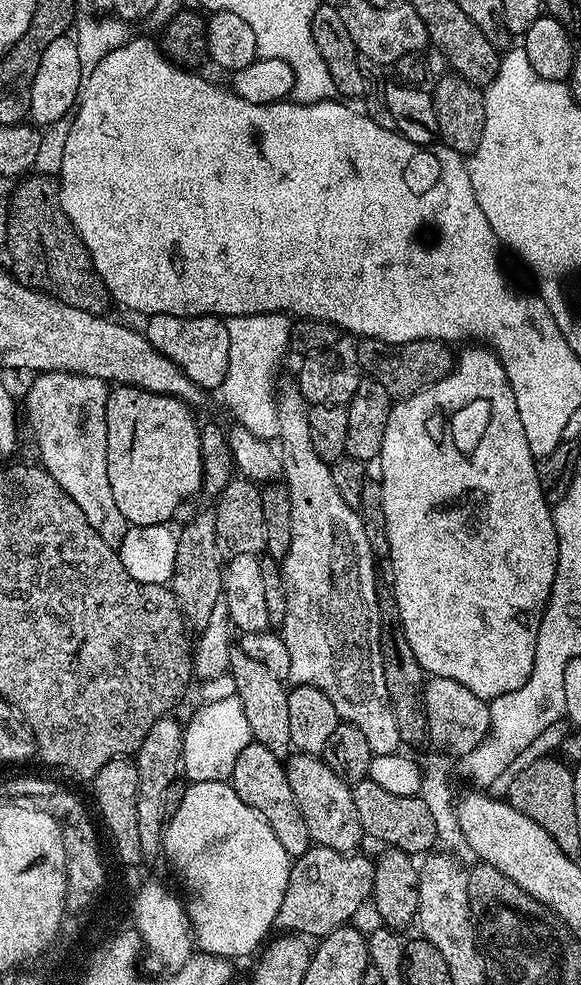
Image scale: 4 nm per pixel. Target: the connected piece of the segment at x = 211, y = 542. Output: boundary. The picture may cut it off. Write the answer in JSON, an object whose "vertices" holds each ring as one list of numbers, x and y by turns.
{"vertices":[[205,510,194,518,194,522,183,525,179,529,176,545,178,554,174,558,174,574,170,581,172,593,180,611,196,626,202,626,210,618,210,610,222,599,224,590,224,569,222,557,218,550,218,534,216,533,216,513]]}

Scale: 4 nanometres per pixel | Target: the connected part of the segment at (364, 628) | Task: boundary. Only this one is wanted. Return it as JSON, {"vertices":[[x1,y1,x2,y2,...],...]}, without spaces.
{"vertices":[[292,382,292,384,281,383,279,385,276,394,276,405,278,406,278,430,280,435,278,437,278,452,282,457,282,480,288,489,290,494,290,550,286,552,286,558,280,565,280,573,284,575,284,585,286,586,286,618,282,625,282,635,286,642,286,650,290,650,290,674,288,680,293,685,297,684,309,684,314,686,318,690,322,690,322,694,326,694,326,698,330,698,330,702,334,702,334,710,340,715,341,721,346,724,353,724,358,726,358,730,362,730,363,736,366,737,366,742,370,742,370,750,373,756,390,756,393,755,401,747,400,735,398,734,398,726,396,725,396,719,392,713,392,707,390,706,390,698,386,694,386,677,382,675,382,650,380,649,380,615,378,614,378,583,376,584,376,564,378,564,377,557,373,556,370,550,370,542,366,542,366,530,362,530,362,522,360,521,359,511,353,505,342,502,342,498,338,495,338,490,334,486,334,478,332,477,332,470,328,463,322,458,318,458,318,453,314,450,314,442,310,442,310,422,308,421,308,409,310,407,307,400,305,400,303,394,300,393,299,383]]}

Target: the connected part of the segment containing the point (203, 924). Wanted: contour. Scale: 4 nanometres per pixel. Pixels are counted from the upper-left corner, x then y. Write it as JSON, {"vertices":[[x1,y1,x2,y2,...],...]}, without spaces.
{"vertices":[[222,780,189,783,186,798,182,798,182,806,178,806,175,814,167,817,162,852,165,857,168,855,184,887,182,896,186,901,188,920,192,924,195,947,200,952,225,958,259,953,269,939,268,931,273,931,292,869,292,860,286,854,282,842,278,842,274,830,270,830,266,818,262,818,258,810,246,806,246,802,238,798,231,783]]}

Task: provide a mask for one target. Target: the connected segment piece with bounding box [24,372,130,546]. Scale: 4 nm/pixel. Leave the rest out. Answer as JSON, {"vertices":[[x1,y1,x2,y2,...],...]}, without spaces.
{"vertices":[[41,372,31,377,32,385,28,388,28,397,24,404,28,407,28,420,36,434,36,444,40,447,39,463,52,475,54,482,78,502,78,510,86,514,86,522,98,530,102,542,119,546,129,530,129,522,118,510,114,502,114,490,110,490,110,474,106,474,106,402,110,391,109,381,102,378,90,378,73,372]]}

